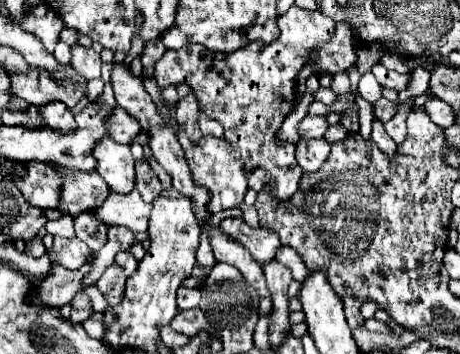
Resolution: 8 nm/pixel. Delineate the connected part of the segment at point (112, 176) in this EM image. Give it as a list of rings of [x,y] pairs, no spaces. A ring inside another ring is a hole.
[[[102,137],[94,145],[96,171],[118,193],[130,193],[134,189],[134,157],[130,145],[118,145],[110,137]]]

